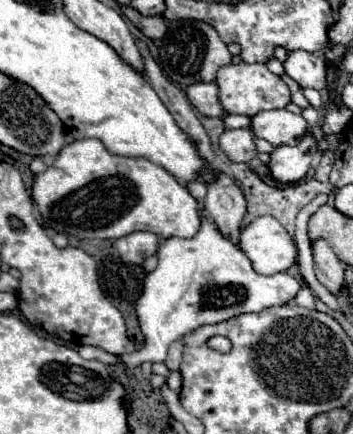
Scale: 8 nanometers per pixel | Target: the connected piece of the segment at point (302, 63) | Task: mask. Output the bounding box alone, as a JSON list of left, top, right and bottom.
[283,50,331,92]

